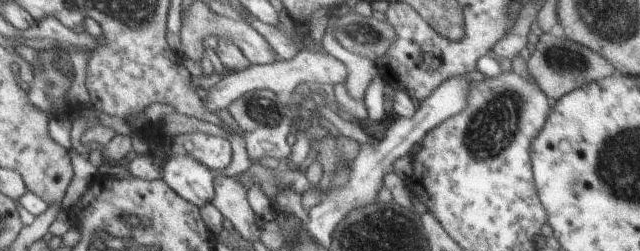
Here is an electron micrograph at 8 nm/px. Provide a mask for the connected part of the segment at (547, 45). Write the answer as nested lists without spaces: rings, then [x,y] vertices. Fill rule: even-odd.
[[[544,33],[539,37],[535,48],[534,54],[527,61],[528,72],[534,78],[538,88],[552,103],[574,89],[583,87],[589,82],[606,78],[616,72],[615,68],[598,53],[568,37]]]

